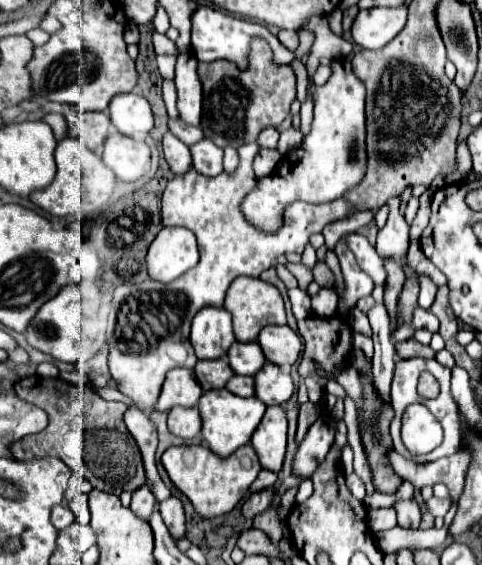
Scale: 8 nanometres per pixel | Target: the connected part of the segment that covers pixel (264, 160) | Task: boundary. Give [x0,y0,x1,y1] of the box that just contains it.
[253,150,281,178]

